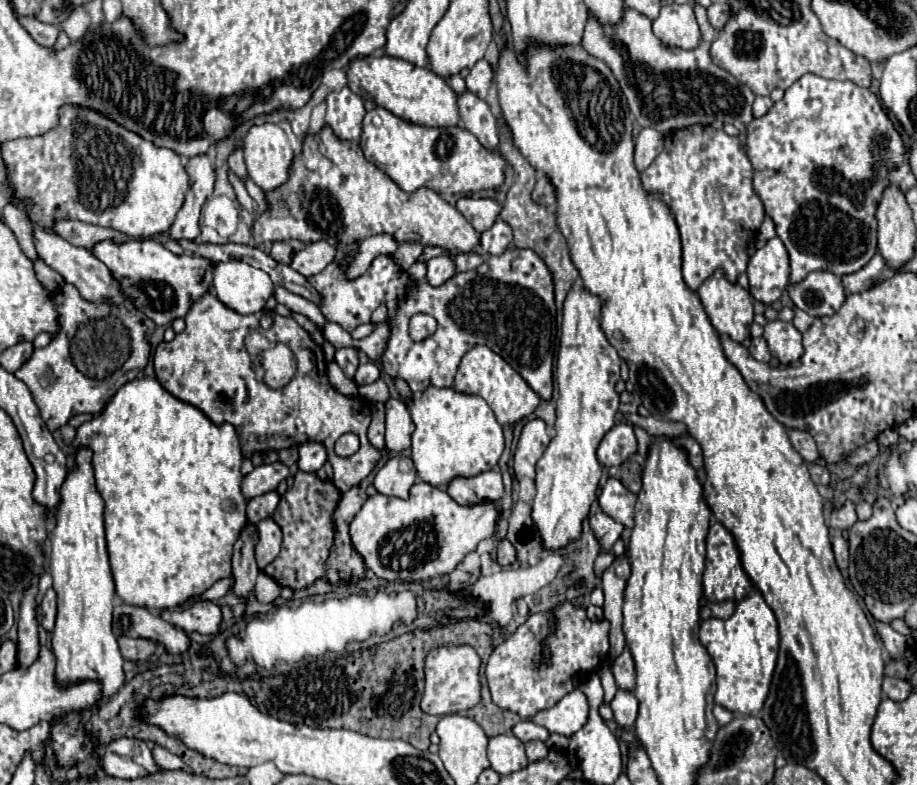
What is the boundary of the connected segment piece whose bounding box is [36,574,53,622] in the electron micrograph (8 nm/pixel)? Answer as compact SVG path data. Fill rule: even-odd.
M44 574L42 576L42 579L39 580L38 594L36 596L36 618L38 618L38 622L40 622L41 619L40 610L38 610L38 607L40 606L42 598L46 591L52 587L52 582L52 577L49 574Z

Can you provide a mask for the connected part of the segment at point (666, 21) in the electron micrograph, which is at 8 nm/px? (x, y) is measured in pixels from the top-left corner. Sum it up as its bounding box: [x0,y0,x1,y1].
[652,4,700,50]

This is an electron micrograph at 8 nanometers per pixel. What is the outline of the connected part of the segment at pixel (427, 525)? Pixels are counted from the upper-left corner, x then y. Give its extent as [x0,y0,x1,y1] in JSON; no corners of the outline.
[350,482,500,582]

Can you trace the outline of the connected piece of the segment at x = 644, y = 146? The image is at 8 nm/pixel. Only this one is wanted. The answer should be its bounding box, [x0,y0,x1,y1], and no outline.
[634,128,664,172]

